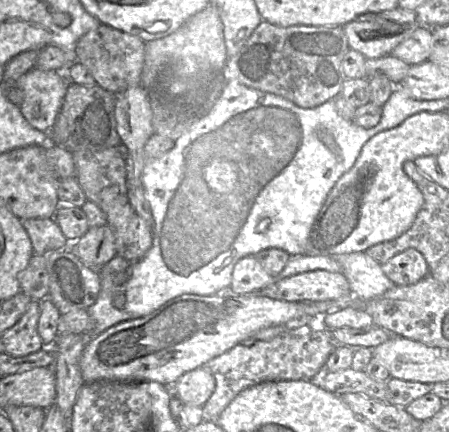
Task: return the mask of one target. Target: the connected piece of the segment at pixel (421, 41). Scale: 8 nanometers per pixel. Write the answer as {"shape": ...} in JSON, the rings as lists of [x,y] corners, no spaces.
{"shape":[[[417,27],[410,37],[398,44],[391,55],[403,60],[409,65],[419,64],[429,60],[432,48],[432,28]]]}

